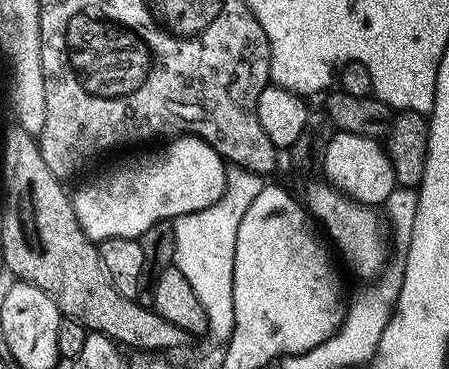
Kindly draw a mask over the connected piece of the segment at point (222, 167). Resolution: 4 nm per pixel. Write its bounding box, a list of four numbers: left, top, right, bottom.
[71,135,228,242]

